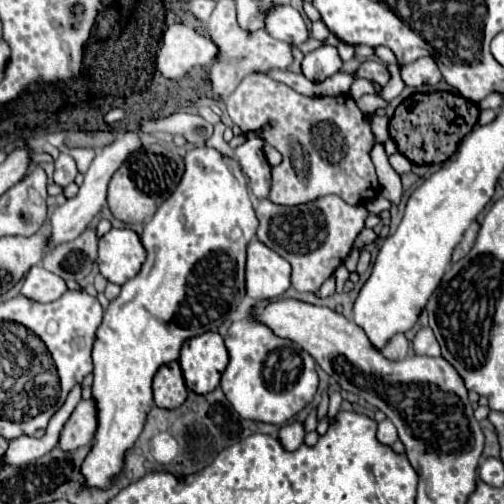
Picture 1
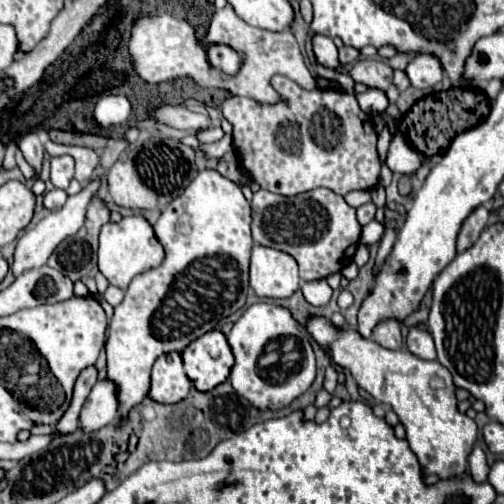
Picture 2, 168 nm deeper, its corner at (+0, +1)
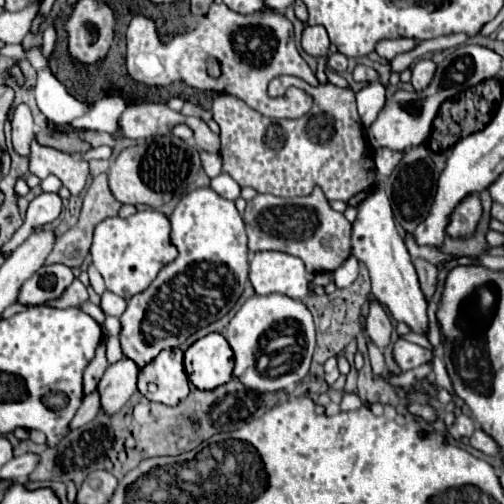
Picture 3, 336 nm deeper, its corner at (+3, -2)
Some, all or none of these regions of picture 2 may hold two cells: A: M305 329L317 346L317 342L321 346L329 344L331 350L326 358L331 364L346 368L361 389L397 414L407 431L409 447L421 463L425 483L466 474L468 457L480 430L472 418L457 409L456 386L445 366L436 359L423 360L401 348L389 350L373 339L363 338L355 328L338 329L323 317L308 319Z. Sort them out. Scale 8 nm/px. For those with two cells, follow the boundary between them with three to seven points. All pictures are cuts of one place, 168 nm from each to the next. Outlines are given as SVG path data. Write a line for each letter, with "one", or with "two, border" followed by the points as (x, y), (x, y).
A: one

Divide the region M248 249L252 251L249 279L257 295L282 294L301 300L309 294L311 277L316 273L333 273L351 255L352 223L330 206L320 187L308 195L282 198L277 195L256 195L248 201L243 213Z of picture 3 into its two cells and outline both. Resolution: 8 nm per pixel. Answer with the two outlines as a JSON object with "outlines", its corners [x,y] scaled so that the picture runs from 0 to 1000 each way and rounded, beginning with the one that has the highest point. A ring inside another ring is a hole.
{"outlines":[[[[623,371],[623,377],[611,387],[579,393],[560,393],[550,387],[508,387],[504,395],[492,399],[480,429],[486,442],[492,494],[500,502],[540,496],[583,506],[603,520],[615,552],[627,542],[661,542],[696,506],[700,444],[683,431],[683,423],[673,423],[655,409],[653,397],[643,389],[635,371]]],[[[558,498],[500,502],[494,550],[502,579],[516,587],[560,583],[597,595],[613,583],[617,554],[603,520]]]]}

